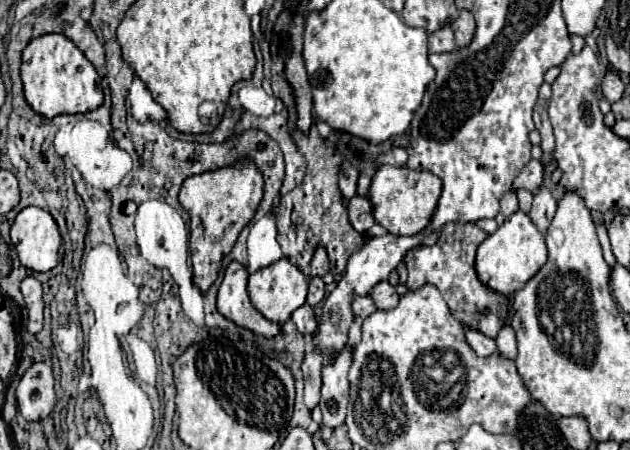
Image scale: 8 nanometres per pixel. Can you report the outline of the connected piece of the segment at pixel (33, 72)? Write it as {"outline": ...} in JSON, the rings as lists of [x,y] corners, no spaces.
{"outline":[[[61,33],[41,35],[29,41],[21,55],[21,79],[27,103],[47,119],[61,113],[87,113],[103,103],[103,89],[95,67],[85,59],[79,47]]]}

